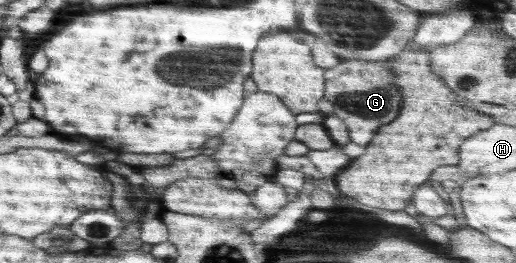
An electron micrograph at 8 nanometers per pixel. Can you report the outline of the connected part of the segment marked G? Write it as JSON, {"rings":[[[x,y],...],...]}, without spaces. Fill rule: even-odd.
{"rings":[[[341,60],[340,64],[325,69],[325,77],[324,98],[333,104],[335,115],[345,122],[350,142],[368,146],[376,131],[397,117],[403,98],[398,94],[395,74],[388,61]]]}

